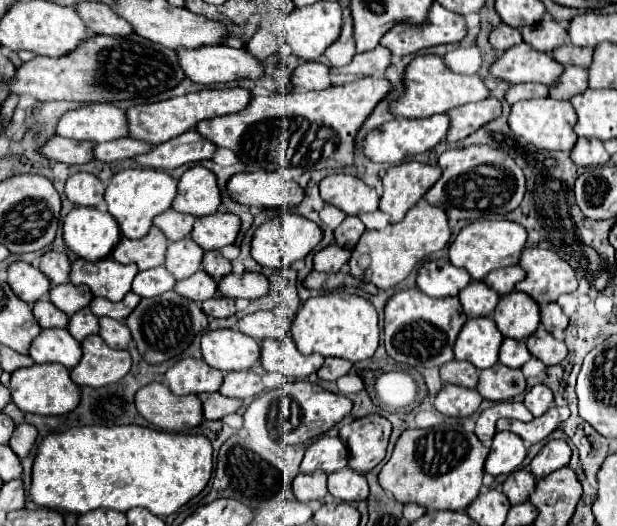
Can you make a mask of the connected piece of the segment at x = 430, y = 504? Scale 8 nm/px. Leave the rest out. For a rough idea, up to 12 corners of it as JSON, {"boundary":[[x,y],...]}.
{"boundary":[[456,420],[406,430],[378,480],[398,502],[462,510],[486,452]]}

